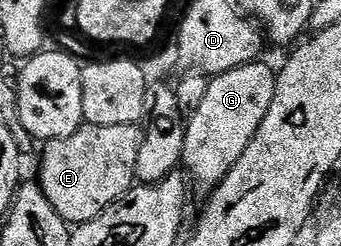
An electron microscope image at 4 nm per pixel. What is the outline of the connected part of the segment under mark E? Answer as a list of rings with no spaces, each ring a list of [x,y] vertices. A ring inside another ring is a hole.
[[[85,124],[75,134],[71,134],[71,138],[51,140],[44,145],[45,153],[41,156],[41,177],[39,177],[39,183],[43,194],[47,198],[47,202],[51,202],[51,206],[55,206],[55,210],[64,218],[66,224],[76,226],[91,222],[96,216],[103,214],[103,210],[107,210],[116,200],[122,200],[134,188],[135,181],[137,180],[135,162],[139,158],[139,146],[141,145],[142,135],[142,129],[136,124],[132,124],[131,126],[91,126],[90,124]]]

